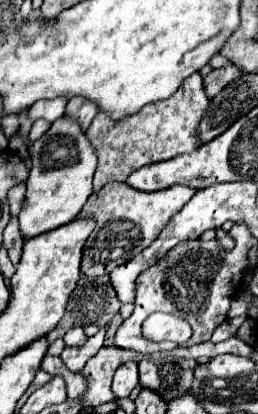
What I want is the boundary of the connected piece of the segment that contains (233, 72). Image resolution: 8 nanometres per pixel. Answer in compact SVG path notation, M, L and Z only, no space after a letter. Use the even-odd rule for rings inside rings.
M232 65L214 69L210 75L204 77L204 87L206 87L208 97L216 97L226 87L226 83L230 83L230 79L238 79L238 77L242 77L242 71L234 69Z

